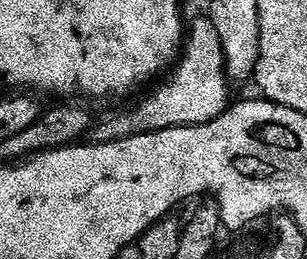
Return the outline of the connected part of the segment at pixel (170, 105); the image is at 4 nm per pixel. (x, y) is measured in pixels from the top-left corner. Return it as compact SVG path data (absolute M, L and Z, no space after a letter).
M206 16L196 18L186 30L186 41L182 53L175 63L176 71L172 74L172 82L160 86L149 98L144 98L133 110L120 114L117 118L108 118L105 122L97 121L88 129L87 141L117 142L126 140L135 134L153 134L166 128L182 128L183 126L205 126L219 114L223 114L230 105L228 86L230 79L224 73L224 53L218 40L218 32L214 32L212 22Z

